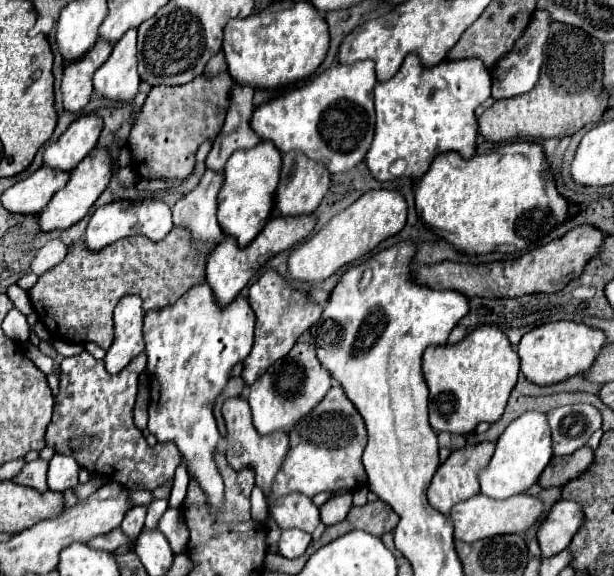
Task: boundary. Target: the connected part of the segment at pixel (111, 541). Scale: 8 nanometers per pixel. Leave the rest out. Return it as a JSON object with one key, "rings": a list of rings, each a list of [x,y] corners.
{"rings":[[[117,527],[115,531],[111,531],[109,535],[101,535],[101,537],[95,537],[89,541],[91,547],[95,549],[105,549],[105,551],[115,551],[119,547],[129,547],[129,539],[121,533],[121,527]]]}

